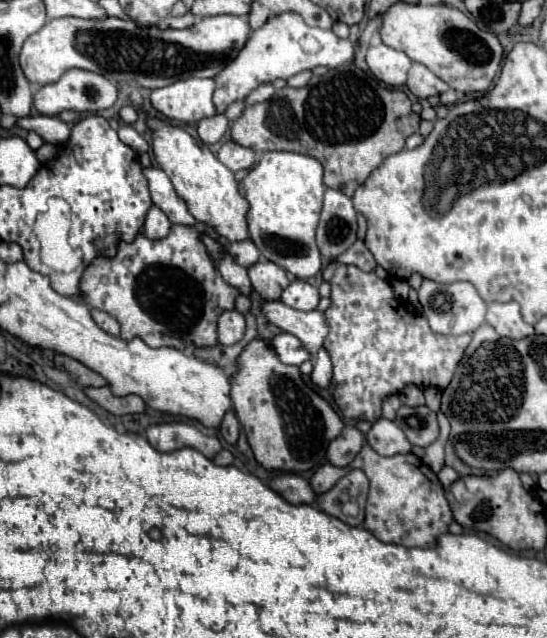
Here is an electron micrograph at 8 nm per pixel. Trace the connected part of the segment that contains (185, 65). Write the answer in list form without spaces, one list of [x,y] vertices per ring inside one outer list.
[[[211,16],[199,20],[191,28],[165,32],[157,28],[141,30],[133,22],[119,18],[55,18],[25,40],[19,60],[25,78],[41,86],[57,82],[69,68],[81,68],[97,72],[111,82],[137,82],[143,88],[155,90],[191,76],[217,76],[217,72],[221,72],[221,68],[225,68],[245,46],[249,32],[251,28],[245,16]]]

